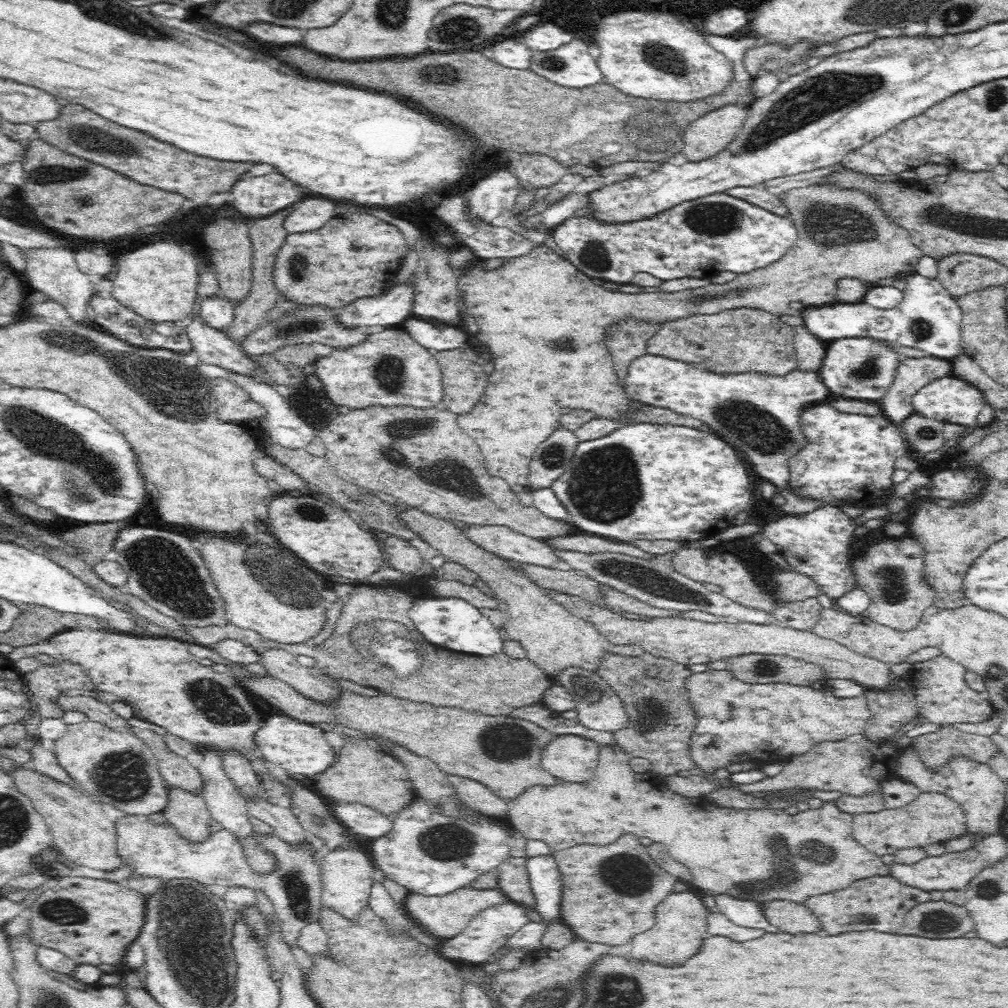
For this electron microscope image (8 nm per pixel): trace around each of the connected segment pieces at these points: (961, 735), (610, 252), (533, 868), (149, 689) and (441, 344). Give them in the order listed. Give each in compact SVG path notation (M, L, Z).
M942 725L937 732L914 737L907 748L930 773L940 772L958 758L985 764L990 754L998 751L990 737L963 732L949 725Z
M714 193L700 198L692 198L690 201L679 203L677 206L668 207L667 210L660 211L657 214L650 216L643 216L642 218L623 219L618 222L617 219L604 219L597 216L597 212L590 212L579 217L566 218L564 222L556 224L551 230L556 244L564 252L565 259L570 261L572 265L578 268L579 272L590 277L591 279L601 279L602 281L609 281L619 284L630 284L632 278L637 273L650 274L654 278L658 278L662 283L668 280L676 280L680 278L710 278L718 275L720 272L734 272L736 275L754 272L755 270L772 265L773 262L780 260L794 245L798 238L797 228L795 224L787 218L775 214L772 211L766 211L762 208L749 204L744 200L740 200L732 195L726 193Z
M552 854L527 857L527 869L535 896L535 910L548 920L558 921L561 872Z
M80 629L64 631L49 640L15 648L5 657L14 664L22 658L46 654L56 660L81 664L92 679L95 690L114 694L129 704L138 723L157 724L166 728L168 733L195 745L241 748L254 762L264 765L252 738L258 724L263 722L262 716L258 716L236 678L200 665L196 656L188 652L187 645L187 642L171 637Z
M413 315L402 322L401 327L412 340L429 351L451 351L465 346L467 332L440 322L428 322Z

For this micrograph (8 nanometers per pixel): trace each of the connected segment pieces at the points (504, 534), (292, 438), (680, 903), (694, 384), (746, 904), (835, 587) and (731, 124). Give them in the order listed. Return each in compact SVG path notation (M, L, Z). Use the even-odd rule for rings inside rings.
M470 526L465 533L484 550L520 565L568 570L570 565L556 556L548 542L530 538L503 526Z
M232 373L229 378L244 387L250 396L267 410L262 422L272 443L288 449L302 449L302 446L308 446L314 440L316 430L306 424L296 414L296 410L290 408L286 398L279 396L273 387Z
M690 891L667 894L652 910L654 924L631 938L632 952L638 958L654 958L654 962L678 962L698 950L698 942L706 938L706 914L702 899Z
M650 353L632 361L624 386L635 401L698 418L736 452L740 452L740 458L746 458L758 476L780 489L790 488L790 464L810 444L805 434L805 410L826 400L830 394L816 368L799 368L785 375L758 371L720 374Z
M728 895L715 896L718 908L738 926L760 928L766 932L778 932L778 928L770 926L764 916L758 911L757 902L751 900L736 900Z
M841 506L822 507L816 509L807 514L799 514L796 516L782 515L780 518L774 518L774 520L761 520L762 526L760 526L760 536L762 538L768 538L770 542L776 545L776 550L784 560L786 564L790 566L792 572L803 574L808 578L815 586L819 587L819 592L826 594L833 600L838 600L845 594L848 594L852 589L857 588L856 580L851 570L851 558L848 557L848 548L852 544L852 536L856 532L856 527L859 526L854 519L848 517L842 512Z
M732 105L705 114L683 131L681 153L688 162L700 162L724 154L734 138L738 138L746 122L748 108Z

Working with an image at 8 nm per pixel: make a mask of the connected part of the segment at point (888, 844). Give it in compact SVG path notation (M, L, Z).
M918 792L914 800L902 806L878 812L855 814L854 838L876 856L888 856L902 848L938 845L966 834L964 809L950 795L941 792Z

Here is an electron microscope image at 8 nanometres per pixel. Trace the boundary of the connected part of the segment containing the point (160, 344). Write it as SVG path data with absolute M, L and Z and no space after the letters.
M96 293L88 298L86 305L88 305L90 314L96 318L96 324L100 324L104 330L112 330L110 332L112 336L129 345L144 346L144 348L166 348L166 350L177 352L191 350L191 342L187 331L179 329L174 325L175 322L156 322L142 318L127 306L122 306L122 303L114 297L103 298Z

